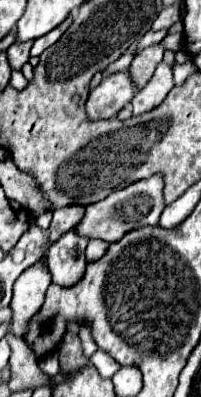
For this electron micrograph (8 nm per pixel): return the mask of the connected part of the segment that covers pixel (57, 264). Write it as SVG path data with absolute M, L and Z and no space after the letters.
M68 231L58 243L54 243L48 251L48 267L52 275L52 283L60 287L74 287L86 271L86 255L84 249L88 239L78 239L74 231Z

